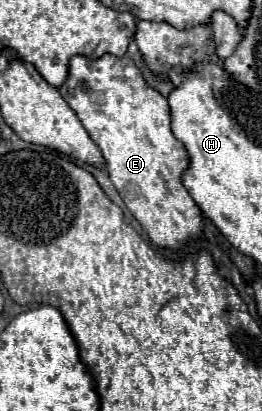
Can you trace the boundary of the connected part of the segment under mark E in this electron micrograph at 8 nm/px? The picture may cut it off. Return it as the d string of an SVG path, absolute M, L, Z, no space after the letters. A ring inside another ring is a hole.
M109 54L99 60L73 56L69 78L59 92L75 110L91 140L101 148L113 186L147 230L149 240L159 248L179 250L187 242L203 238L203 214L183 186L189 154L171 132L167 98L145 84L133 60Z

